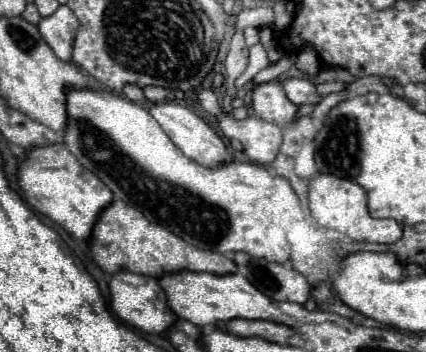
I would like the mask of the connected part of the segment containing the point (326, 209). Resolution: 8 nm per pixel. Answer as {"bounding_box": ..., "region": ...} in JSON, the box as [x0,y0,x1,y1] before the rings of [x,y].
{"bounding_box":[308,174,402,244],"region":[[[318,174],[310,182],[308,192],[308,206],[314,216],[314,220],[330,230],[336,230],[340,234],[350,236],[356,242],[378,242],[378,244],[392,244],[402,236],[402,228],[396,220],[376,220],[368,214],[366,208],[366,192],[356,182],[332,176],[332,174]]]}

